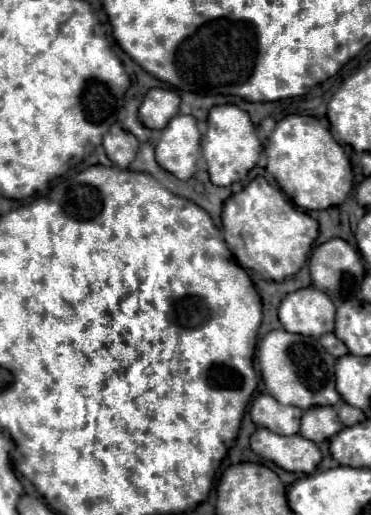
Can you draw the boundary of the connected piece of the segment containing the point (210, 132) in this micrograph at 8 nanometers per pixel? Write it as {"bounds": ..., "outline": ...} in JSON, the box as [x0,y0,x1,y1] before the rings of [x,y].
{"bounds":[201,104,261,186],"outline":[[[235,104],[215,106],[209,112],[207,126],[209,128],[201,140],[201,148],[203,148],[203,158],[207,160],[211,182],[215,186],[231,186],[233,182],[245,180],[261,154],[261,142],[257,138],[253,122],[249,120],[249,114],[237,108]]]}

